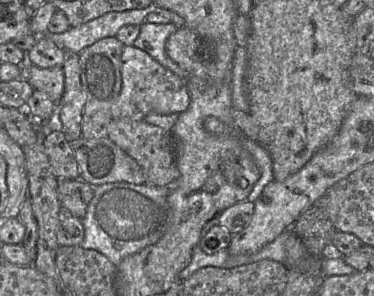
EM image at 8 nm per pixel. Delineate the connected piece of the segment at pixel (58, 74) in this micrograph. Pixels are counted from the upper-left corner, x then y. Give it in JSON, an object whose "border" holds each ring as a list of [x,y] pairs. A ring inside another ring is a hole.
{"border":[[[26,63],[23,68],[23,78],[34,88],[46,93],[53,101],[58,102],[64,92],[64,72],[62,67],[39,68]]]}

